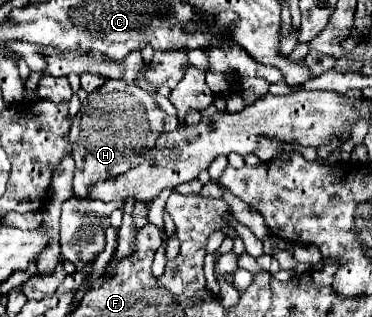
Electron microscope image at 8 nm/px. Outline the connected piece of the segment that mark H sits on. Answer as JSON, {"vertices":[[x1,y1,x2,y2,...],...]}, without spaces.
{"vertices":[[109,79,103,87,95,89,89,93,87,101,81,105,79,113,73,117,69,139,71,139,71,149,73,149,73,159,75,159,75,175,73,175,73,189,79,197,87,197,87,187,99,179,111,179,117,177,131,167,143,163,143,157,149,149,155,147,157,137,163,133,167,113,157,105,157,101,151,97,149,91,129,85,123,79]]}

